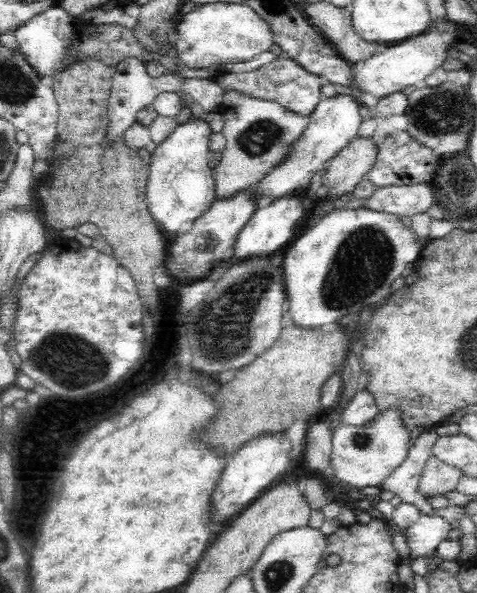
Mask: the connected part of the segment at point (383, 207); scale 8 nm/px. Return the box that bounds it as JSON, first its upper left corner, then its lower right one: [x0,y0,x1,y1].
[361,185,435,217]

